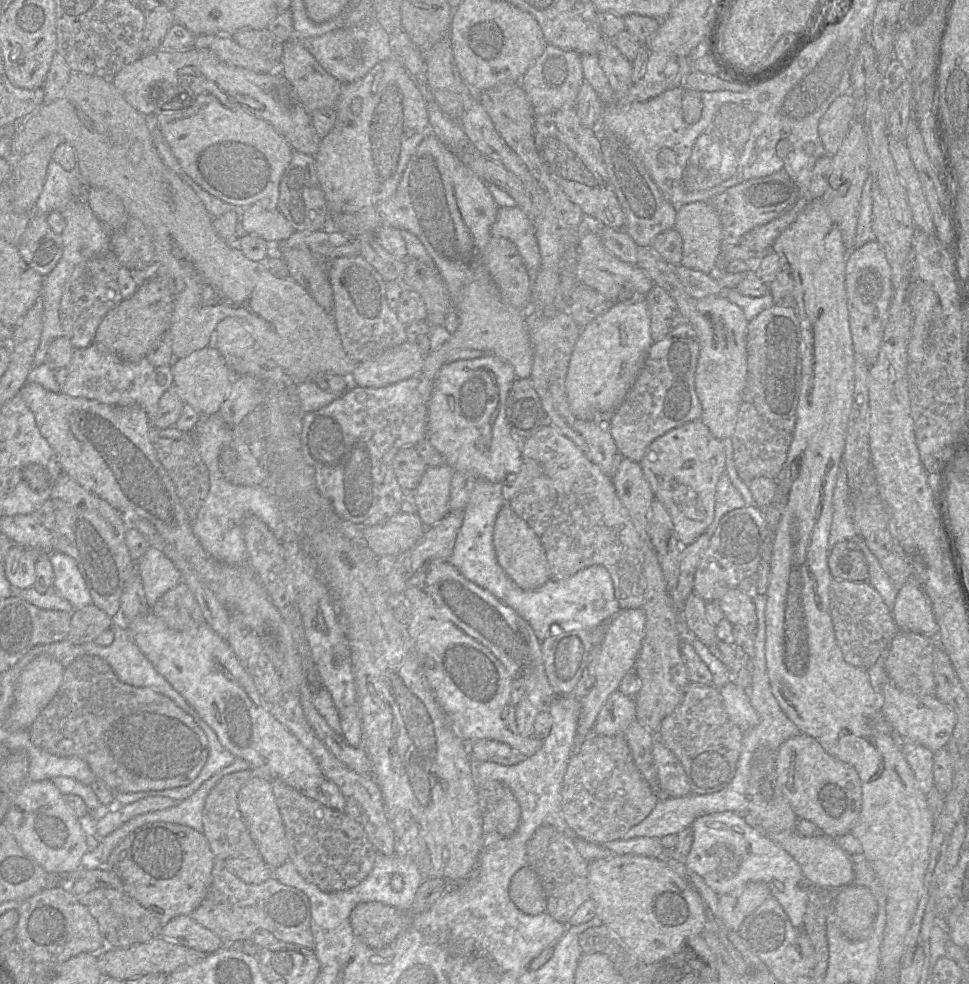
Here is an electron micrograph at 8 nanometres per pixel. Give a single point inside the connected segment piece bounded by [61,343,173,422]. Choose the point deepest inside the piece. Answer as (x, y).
(93, 373)

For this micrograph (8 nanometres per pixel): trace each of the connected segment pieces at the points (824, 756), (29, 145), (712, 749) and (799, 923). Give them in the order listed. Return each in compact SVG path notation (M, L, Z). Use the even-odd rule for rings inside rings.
M804 733L782 743L777 755L777 782L798 819L814 823L828 837L850 833L862 808L862 783L853 766L829 755Z
M72 72L70 74L69 81L61 95L51 103L42 104L35 112L33 112L25 119L25 121L18 123L18 131L12 138L12 161L30 152L40 140L47 137L48 135L57 134L61 136L63 138L63 142L70 144L76 152L76 173L85 183L85 188L90 186L103 188L116 194L122 200L122 203L129 217L139 219L150 232L155 249L154 261L158 265L158 274L166 274L171 280L171 291L173 294L173 313L168 335L170 336L171 341L173 361L185 358L197 350L211 346L217 324L226 317L235 317L247 325L254 338L255 347L259 350L259 352L266 358L274 361L279 368L281 368L290 378L294 379L296 382L312 381L315 376L323 373L338 374L344 377L349 377L351 379L351 373L358 366L359 362L351 359L345 352L332 313L325 311L321 306L319 306L318 303L310 296L310 294L296 281L289 277L284 279L275 277L267 270L264 261L254 262L247 259L238 247L229 246L218 237L212 225L213 218L207 212L204 204L197 196L195 191L178 174L168 168L161 160L153 144L152 132L149 128L148 117L145 117L127 103L127 101L115 88L111 79L89 75L82 72Z
M690 682L678 707L660 725L658 739L681 763L691 794L718 792L732 780L742 746L743 731L727 715L719 688Z
M739 812L702 815L690 827L693 831L693 843L683 863L699 875L718 896L733 892L750 882L764 882L792 925L802 929L807 907L807 879L789 853L759 829L750 826Z

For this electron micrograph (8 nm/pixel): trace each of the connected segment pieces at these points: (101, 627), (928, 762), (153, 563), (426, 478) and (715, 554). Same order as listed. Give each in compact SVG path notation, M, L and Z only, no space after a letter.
M93 604L75 609L71 613L70 630L66 640L73 645L93 642L112 625L113 618Z
M900 739L901 751L912 769L919 788L928 794L934 788L933 783L933 756L934 752L925 746Z
M151 546L137 561L146 605L151 608L167 591L182 581L175 564L159 549Z
M446 463L427 466L414 489L417 515L426 527L435 525L450 512L450 485L454 470Z
M746 505L725 514L711 536L694 577L692 593L706 602L718 600L729 587L736 587L751 597L755 591L756 571L762 553L769 543L764 511L755 505Z

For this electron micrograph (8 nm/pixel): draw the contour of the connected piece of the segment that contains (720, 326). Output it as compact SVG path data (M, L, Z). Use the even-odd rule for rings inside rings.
M651 246L638 248L638 267L640 267L660 288L666 290L676 302L683 321L688 322L696 331L699 341L699 358L695 371L695 390L702 406L700 420L711 434L720 440L730 439L734 433L738 411L742 402L747 378L747 327L749 321L743 310L731 302L725 294L694 298L687 293L674 272L674 267L666 263Z

